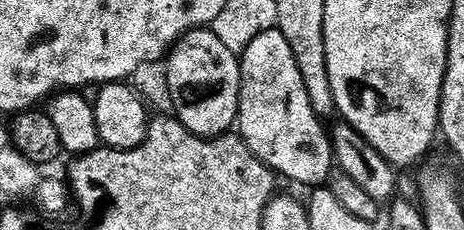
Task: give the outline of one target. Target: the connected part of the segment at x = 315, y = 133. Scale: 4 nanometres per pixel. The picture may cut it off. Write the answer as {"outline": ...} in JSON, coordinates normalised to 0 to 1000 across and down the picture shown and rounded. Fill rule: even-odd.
{"outline":[[[584,122],[575,139],[567,139],[558,157],[537,165],[532,191],[537,204],[528,217],[528,239],[517,239],[515,265],[519,278],[519,430],[515,435],[515,487],[511,491],[511,548],[515,552],[515,591],[532,626],[532,643],[545,674],[567,709],[567,717],[580,726],[588,743],[591,761],[603,765],[606,757],[614,774],[625,774],[631,791],[642,791],[649,809],[666,809],[664,817],[692,817],[703,804],[700,791],[709,774],[709,752],[722,739],[722,691],[718,626],[711,587],[700,574],[694,517],[683,509],[683,491],[675,483],[675,457],[670,435],[662,417],[662,383],[653,365],[653,330],[644,313],[644,278],[636,278],[636,226],[627,226],[627,191],[619,191],[619,157],[610,157],[606,135],[595,122]]]}

